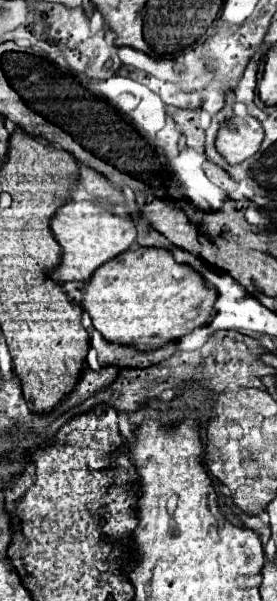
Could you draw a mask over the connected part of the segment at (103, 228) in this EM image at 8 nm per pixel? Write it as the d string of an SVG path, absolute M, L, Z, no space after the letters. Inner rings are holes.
M68 200L66 204L62 204L50 220L50 230L62 248L62 258L58 268L48 272L48 276L54 278L54 282L58 284L70 280L86 282L96 268L116 258L118 254L126 252L136 240L136 228L130 216L110 214L90 200L82 200L82 202Z

